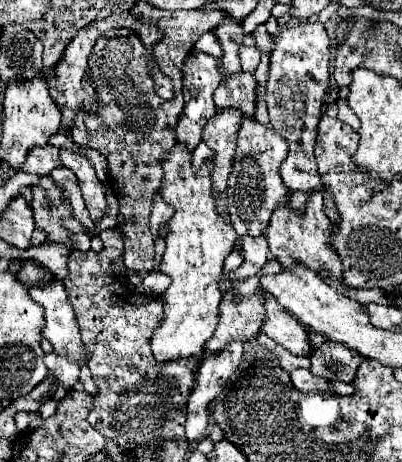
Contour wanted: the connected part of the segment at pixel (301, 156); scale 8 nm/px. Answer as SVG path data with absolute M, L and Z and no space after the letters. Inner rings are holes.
M301 22L295 28L281 26L275 38L267 80L267 110L271 126L287 140L289 154L281 164L281 178L291 190L321 190L321 176L313 156L317 124L321 118L323 98L329 88L329 36L321 22Z

